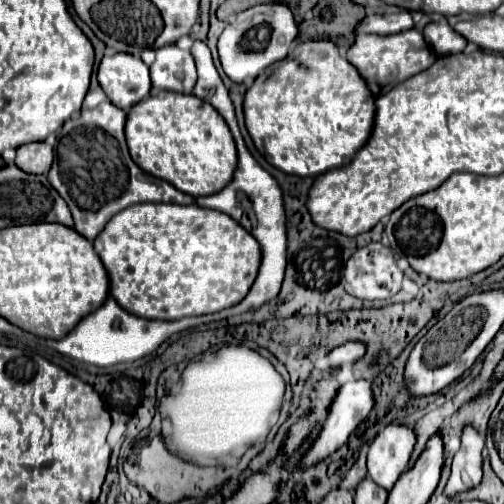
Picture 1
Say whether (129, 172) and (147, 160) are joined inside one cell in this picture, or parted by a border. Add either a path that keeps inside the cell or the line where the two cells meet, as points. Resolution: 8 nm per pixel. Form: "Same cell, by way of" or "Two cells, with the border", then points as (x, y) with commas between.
Two cells, with the border (125, 131), (129, 153), (133, 161), (145, 173), (167, 181), (167, 183), (180, 189), (183, 193), (188, 193), (196, 198)

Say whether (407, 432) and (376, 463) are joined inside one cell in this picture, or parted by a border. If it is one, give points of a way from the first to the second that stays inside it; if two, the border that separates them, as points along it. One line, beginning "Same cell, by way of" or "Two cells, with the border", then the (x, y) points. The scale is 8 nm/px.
Same cell, by way of (386, 445), (380, 460)

